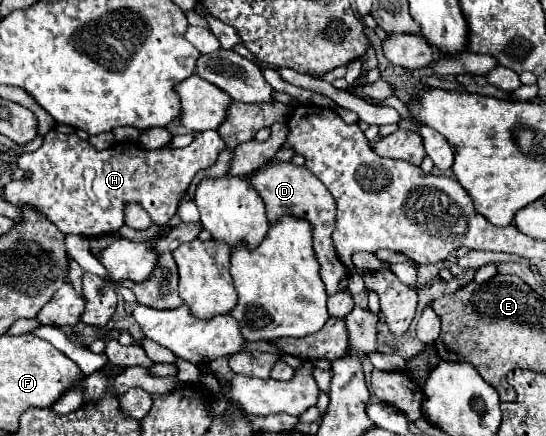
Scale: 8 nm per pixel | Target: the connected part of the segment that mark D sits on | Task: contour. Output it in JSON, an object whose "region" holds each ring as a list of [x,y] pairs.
{"region":[[[268,162],[264,168],[258,168],[248,176],[250,184],[256,188],[256,192],[262,196],[268,212],[268,220],[274,224],[282,216],[292,214],[306,218],[312,224],[312,236],[314,236],[314,252],[320,262],[320,276],[326,284],[326,292],[334,294],[336,290],[344,288],[348,284],[348,272],[342,266],[342,262],[336,256],[334,244],[332,244],[332,232],[336,222],[336,202],[332,194],[322,186],[322,182],[306,168],[306,166],[294,166],[292,162]]]}

